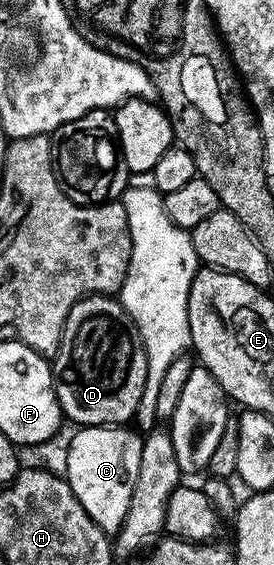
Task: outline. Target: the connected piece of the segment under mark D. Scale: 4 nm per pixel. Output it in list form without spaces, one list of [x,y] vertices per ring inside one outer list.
[[[88,294],[84,296],[69,312],[65,320],[65,328],[61,336],[59,353],[53,359],[53,381],[55,384],[55,398],[59,402],[59,409],[64,415],[67,414],[76,423],[76,427],[84,426],[122,426],[130,423],[137,412],[137,404],[141,404],[141,392],[145,392],[145,380],[147,379],[147,353],[143,347],[143,341],[139,339],[139,329],[135,327],[135,322],[127,315],[127,310],[118,297],[109,294]]]

